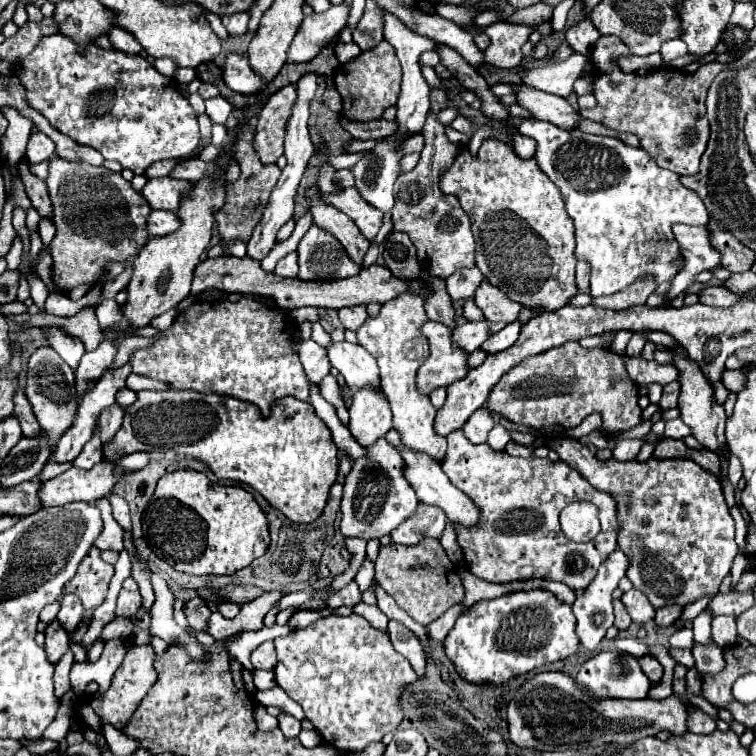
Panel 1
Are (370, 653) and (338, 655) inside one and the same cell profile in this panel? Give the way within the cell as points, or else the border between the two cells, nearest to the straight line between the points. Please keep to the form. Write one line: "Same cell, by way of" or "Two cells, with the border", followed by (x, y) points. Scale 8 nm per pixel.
Same cell, by way of (354, 654)

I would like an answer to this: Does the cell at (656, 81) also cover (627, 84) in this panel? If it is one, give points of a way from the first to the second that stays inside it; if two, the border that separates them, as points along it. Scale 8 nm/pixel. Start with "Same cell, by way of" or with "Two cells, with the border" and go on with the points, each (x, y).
Same cell, by way of (642, 81)

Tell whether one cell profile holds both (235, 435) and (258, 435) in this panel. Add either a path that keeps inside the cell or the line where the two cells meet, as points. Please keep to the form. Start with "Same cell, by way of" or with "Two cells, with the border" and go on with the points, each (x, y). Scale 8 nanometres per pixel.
Same cell, by way of (246, 440)

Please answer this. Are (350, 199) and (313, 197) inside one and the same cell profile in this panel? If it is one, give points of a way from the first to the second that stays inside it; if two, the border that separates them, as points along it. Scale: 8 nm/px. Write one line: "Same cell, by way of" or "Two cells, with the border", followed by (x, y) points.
Two cells, with the border (323, 198), (323, 202), (333, 205), (336, 209), (350, 217), (356, 223), (357, 228), (360, 229), (362, 235), (372, 243)

